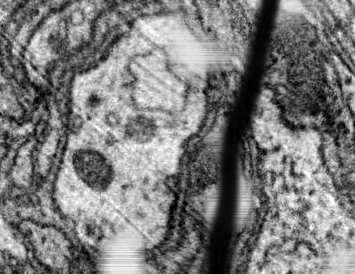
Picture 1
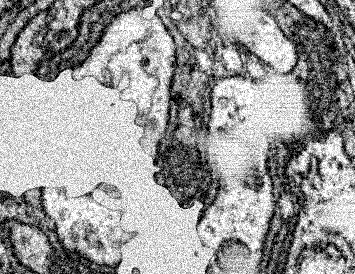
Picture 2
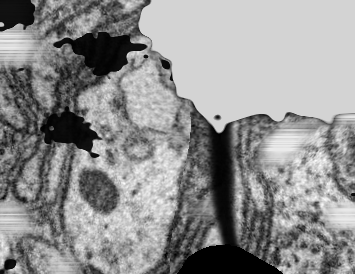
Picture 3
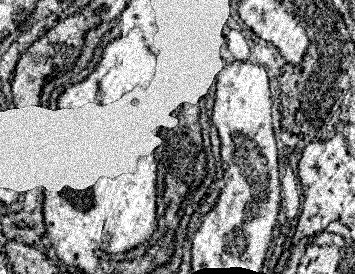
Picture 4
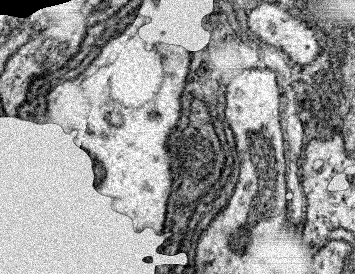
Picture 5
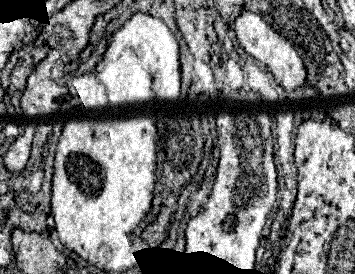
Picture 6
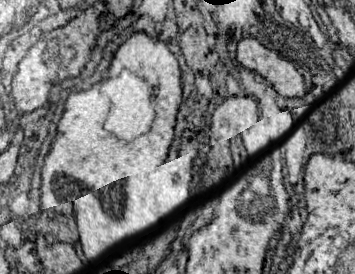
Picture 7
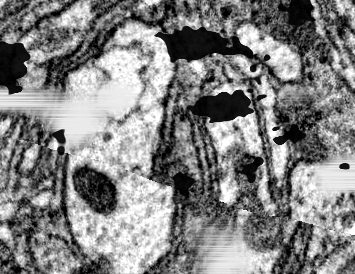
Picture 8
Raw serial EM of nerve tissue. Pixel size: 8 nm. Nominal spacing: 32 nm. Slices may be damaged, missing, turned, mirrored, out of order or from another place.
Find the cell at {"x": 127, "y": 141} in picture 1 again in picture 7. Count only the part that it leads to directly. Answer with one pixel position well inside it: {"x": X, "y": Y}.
{"x": 116, "y": 135}

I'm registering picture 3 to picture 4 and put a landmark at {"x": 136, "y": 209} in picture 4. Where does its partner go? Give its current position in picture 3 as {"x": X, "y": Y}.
{"x": 148, "y": 244}

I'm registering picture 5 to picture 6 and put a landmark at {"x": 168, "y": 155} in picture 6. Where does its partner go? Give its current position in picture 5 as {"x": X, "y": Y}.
{"x": 187, "y": 172}

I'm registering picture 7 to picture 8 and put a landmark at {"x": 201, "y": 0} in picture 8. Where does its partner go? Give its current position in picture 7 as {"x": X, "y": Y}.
{"x": 207, "y": 17}

